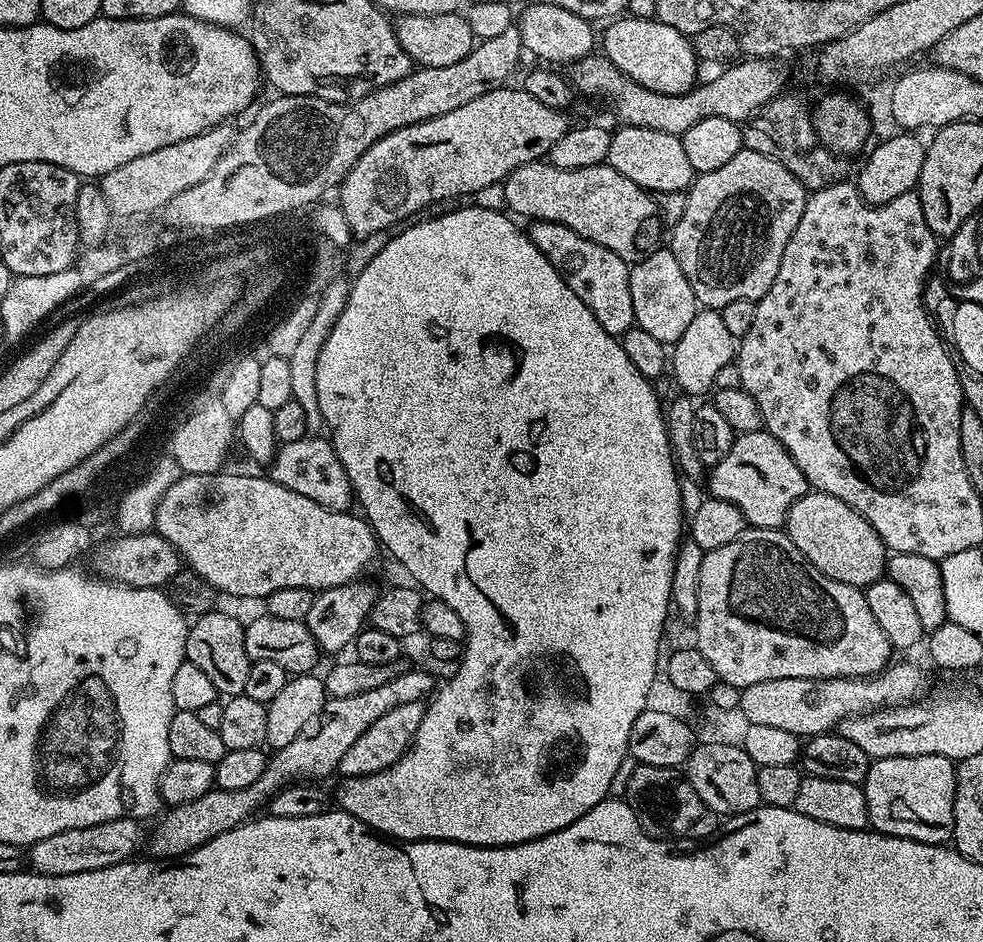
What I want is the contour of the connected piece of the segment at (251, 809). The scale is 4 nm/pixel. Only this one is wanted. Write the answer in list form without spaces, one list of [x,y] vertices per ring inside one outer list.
[[[417,668],[417,670],[401,671],[390,682],[383,683],[373,690],[363,691],[362,694],[347,698],[325,699],[322,711],[302,726],[298,738],[294,738],[290,746],[282,746],[269,755],[266,770],[262,770],[262,778],[258,778],[254,786],[246,786],[242,790],[222,790],[215,787],[212,791],[202,794],[202,798],[194,798],[194,802],[169,807],[168,813],[165,811],[155,821],[156,829],[150,832],[151,855],[156,858],[185,856],[187,852],[192,852],[198,846],[210,842],[210,838],[231,828],[237,828],[239,824],[255,817],[280,789],[288,787],[293,782],[316,780],[320,778],[318,776],[326,776],[332,770],[334,772],[350,746],[382,714],[388,713],[399,704],[423,701],[435,691],[435,688],[435,678],[423,668]]]

